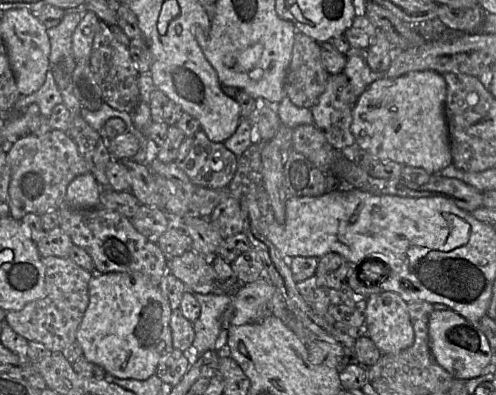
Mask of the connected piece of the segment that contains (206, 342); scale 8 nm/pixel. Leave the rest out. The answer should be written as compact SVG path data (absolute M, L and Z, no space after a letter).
M196 294L200 304L200 316L193 323L194 341L189 350L189 362L193 364L206 351L215 350L217 339L223 330L223 315L231 305L230 294Z

